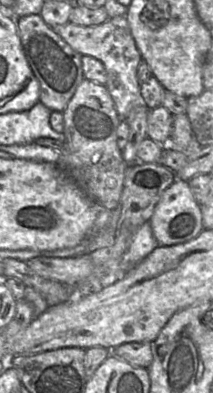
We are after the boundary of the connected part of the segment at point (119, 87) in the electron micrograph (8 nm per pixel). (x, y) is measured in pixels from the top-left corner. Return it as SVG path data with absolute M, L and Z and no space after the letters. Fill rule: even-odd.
M126 16L109 18L96 26L79 26L68 22L52 28L76 52L92 56L103 63L108 77L105 86L114 101L121 121L128 116L134 107L144 104L140 92L141 83L137 76L142 57L136 47Z

